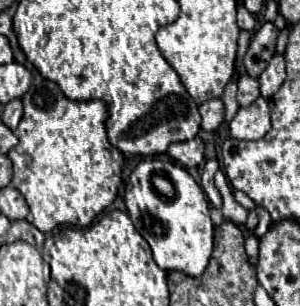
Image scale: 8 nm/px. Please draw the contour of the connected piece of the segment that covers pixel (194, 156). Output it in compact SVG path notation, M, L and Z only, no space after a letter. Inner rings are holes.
M194 138L188 142L174 142L170 144L168 154L172 160L180 162L184 168L196 168L204 160L204 144L200 138Z

